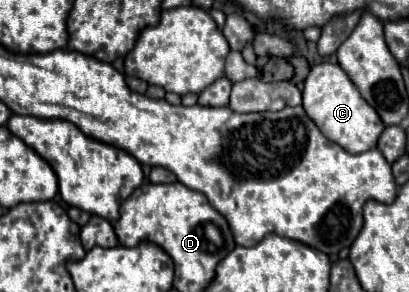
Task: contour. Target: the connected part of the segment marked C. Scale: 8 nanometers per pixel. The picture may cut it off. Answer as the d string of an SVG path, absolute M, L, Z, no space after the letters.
M338 63L314 65L304 81L302 99L308 117L316 123L326 139L338 143L348 153L364 153L376 149L380 131L384 131L386 125L382 123L376 109L362 99L360 91Z

